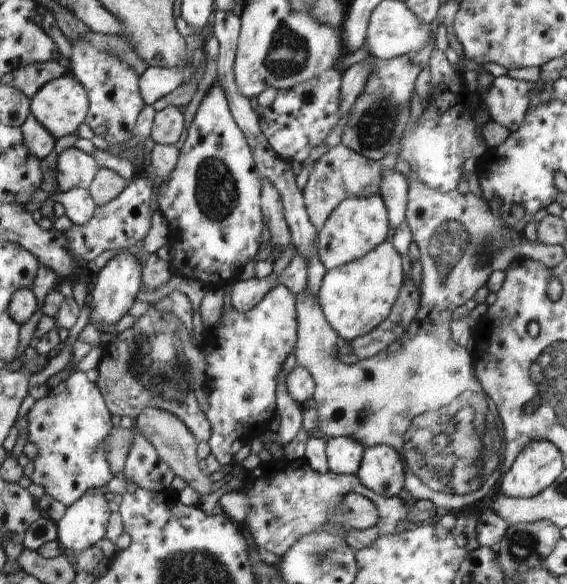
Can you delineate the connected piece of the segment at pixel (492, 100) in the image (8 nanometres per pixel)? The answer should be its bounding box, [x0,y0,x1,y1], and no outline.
[486,75,533,132]

